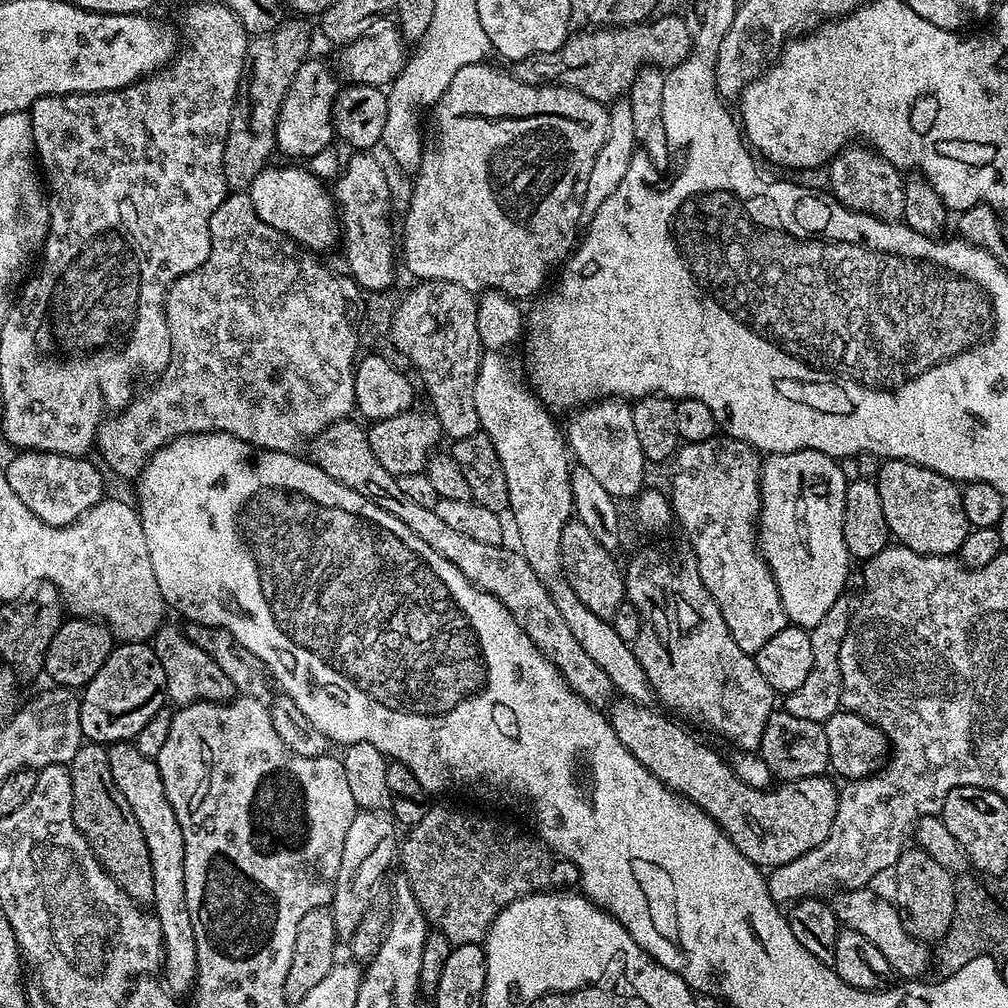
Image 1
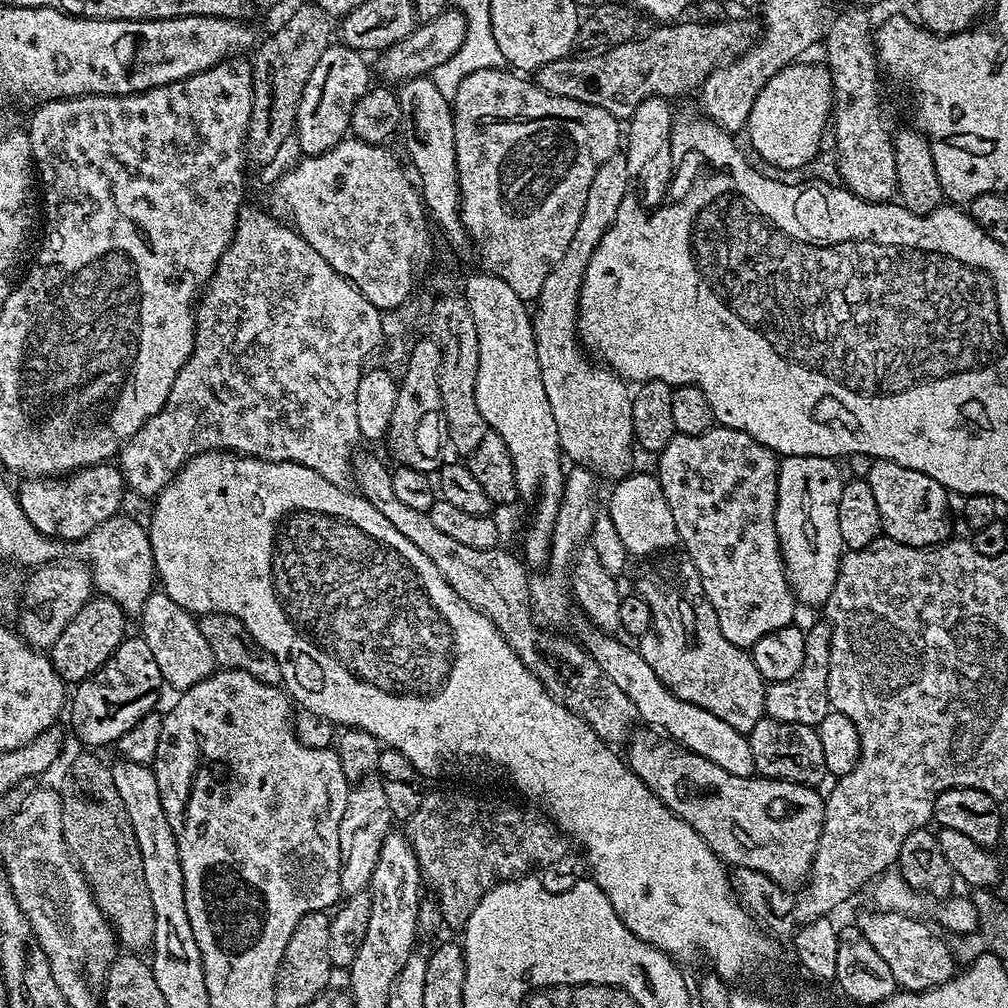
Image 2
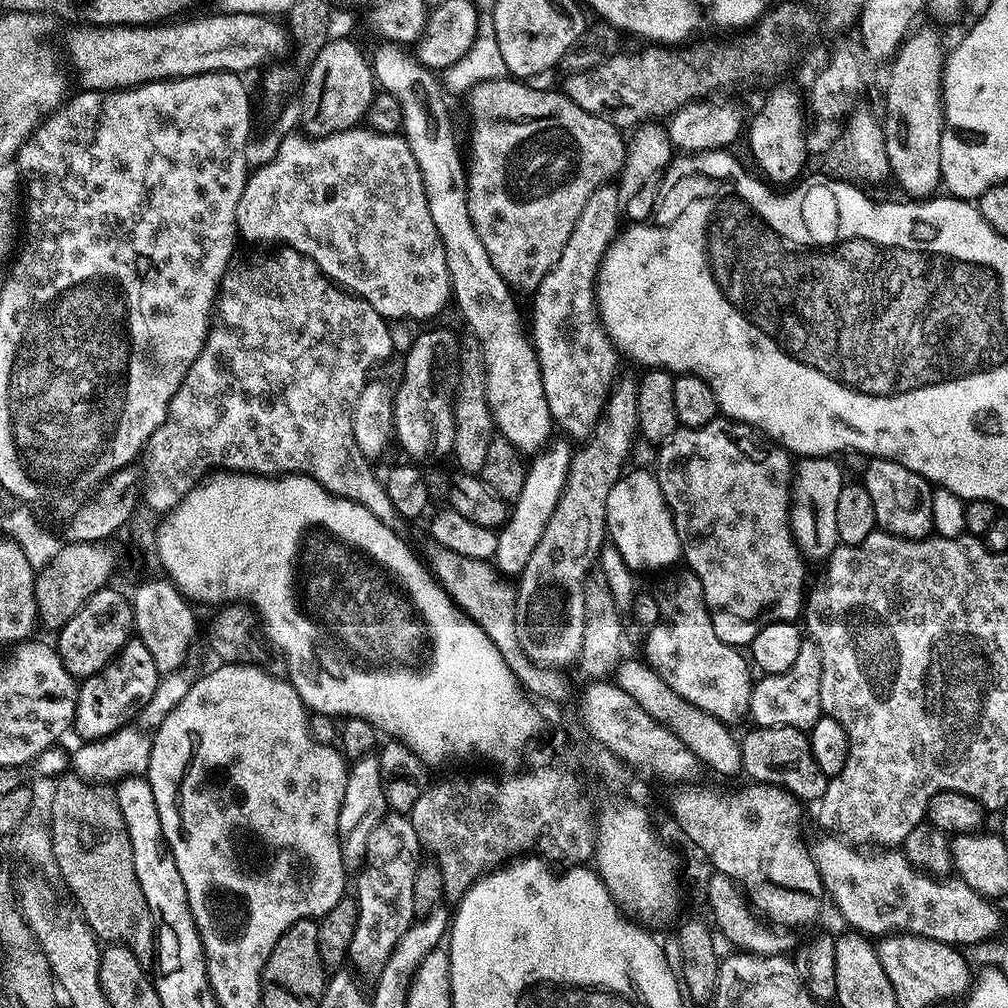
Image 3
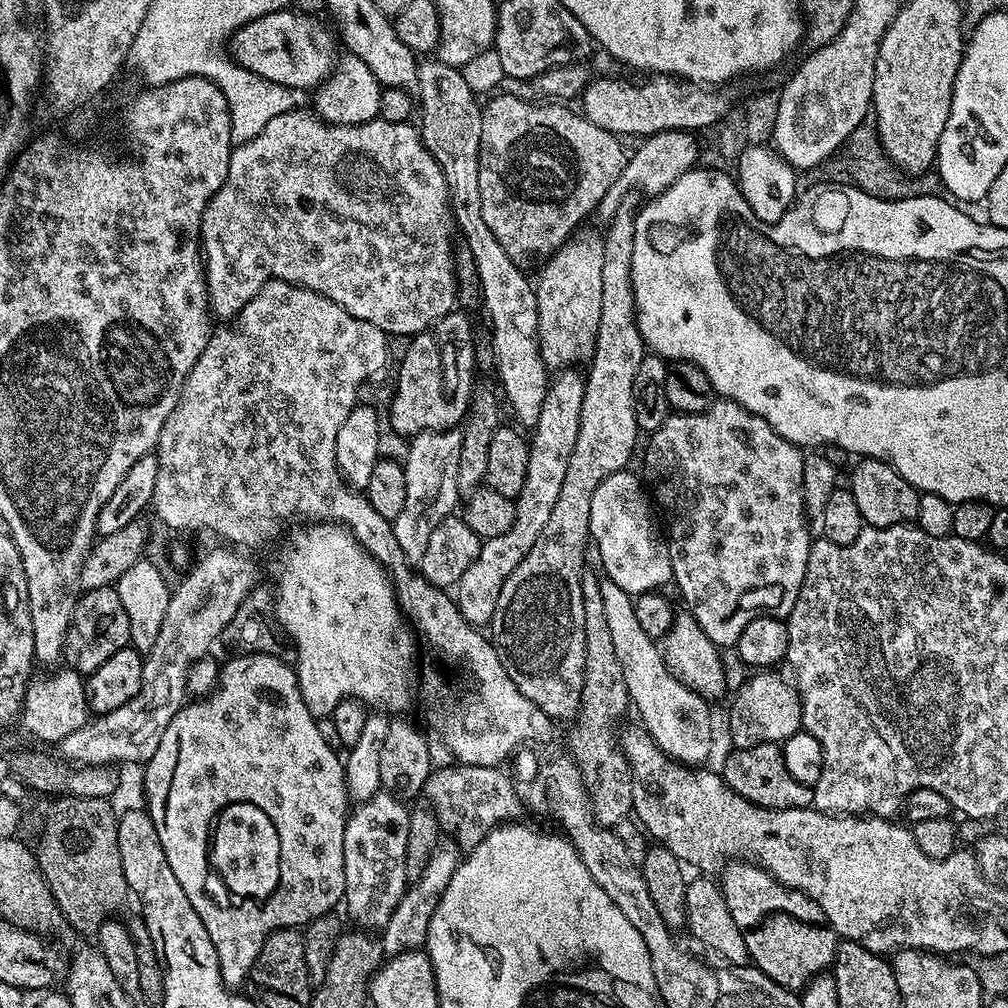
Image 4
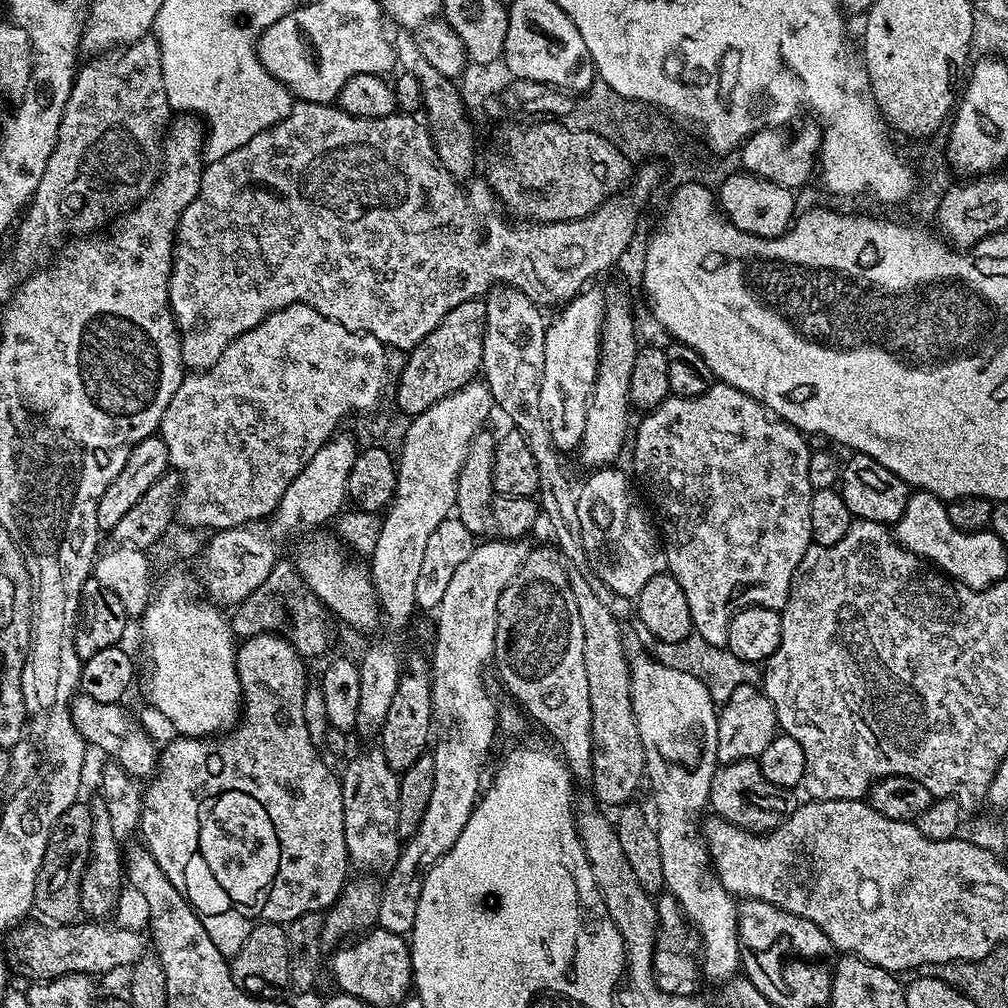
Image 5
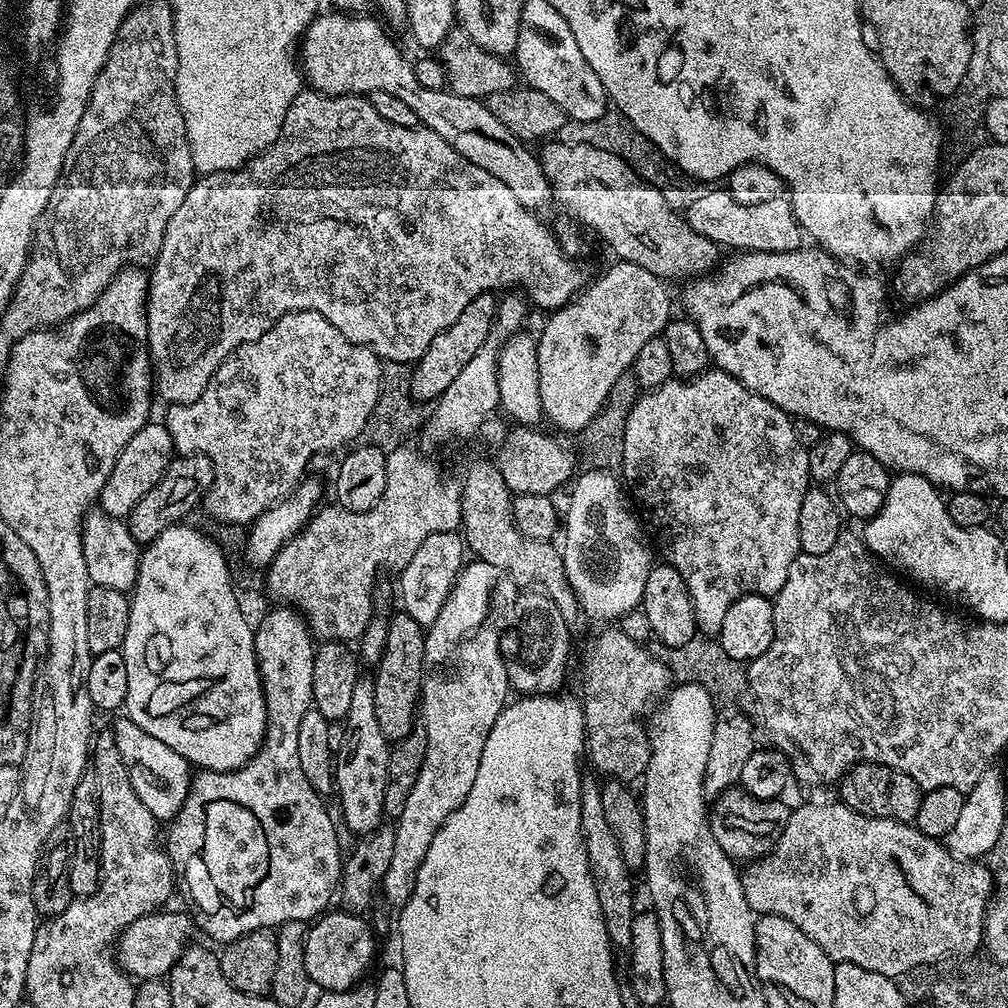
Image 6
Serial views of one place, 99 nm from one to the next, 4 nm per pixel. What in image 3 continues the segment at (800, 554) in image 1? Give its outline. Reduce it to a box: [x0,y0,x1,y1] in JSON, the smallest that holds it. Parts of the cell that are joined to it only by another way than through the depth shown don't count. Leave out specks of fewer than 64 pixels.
[792,456,845,561]

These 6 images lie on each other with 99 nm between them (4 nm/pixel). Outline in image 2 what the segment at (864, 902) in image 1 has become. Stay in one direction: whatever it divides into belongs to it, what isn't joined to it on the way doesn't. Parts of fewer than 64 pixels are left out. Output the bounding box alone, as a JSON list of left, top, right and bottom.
[856,908,956,991]

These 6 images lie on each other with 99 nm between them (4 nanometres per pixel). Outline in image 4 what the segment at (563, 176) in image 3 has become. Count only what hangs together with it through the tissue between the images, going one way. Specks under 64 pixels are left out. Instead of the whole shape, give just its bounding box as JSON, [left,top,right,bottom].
[480,94,626,258]

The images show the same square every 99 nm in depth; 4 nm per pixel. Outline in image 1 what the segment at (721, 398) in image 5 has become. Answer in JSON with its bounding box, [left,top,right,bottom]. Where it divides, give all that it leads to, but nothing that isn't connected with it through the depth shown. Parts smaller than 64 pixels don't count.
[670,434,790,654]

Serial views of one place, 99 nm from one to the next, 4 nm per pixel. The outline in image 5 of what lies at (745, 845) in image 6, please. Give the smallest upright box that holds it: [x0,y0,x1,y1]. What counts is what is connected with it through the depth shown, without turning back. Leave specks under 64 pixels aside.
[708,759,798,834]

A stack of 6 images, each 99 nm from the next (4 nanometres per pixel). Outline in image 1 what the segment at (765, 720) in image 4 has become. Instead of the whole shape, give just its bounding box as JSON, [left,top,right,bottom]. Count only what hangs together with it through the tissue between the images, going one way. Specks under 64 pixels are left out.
[783,598,850,724]

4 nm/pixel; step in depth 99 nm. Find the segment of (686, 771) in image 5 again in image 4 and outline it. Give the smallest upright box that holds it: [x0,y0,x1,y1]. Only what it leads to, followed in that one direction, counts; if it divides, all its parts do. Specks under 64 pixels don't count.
[601,578,712,766]

